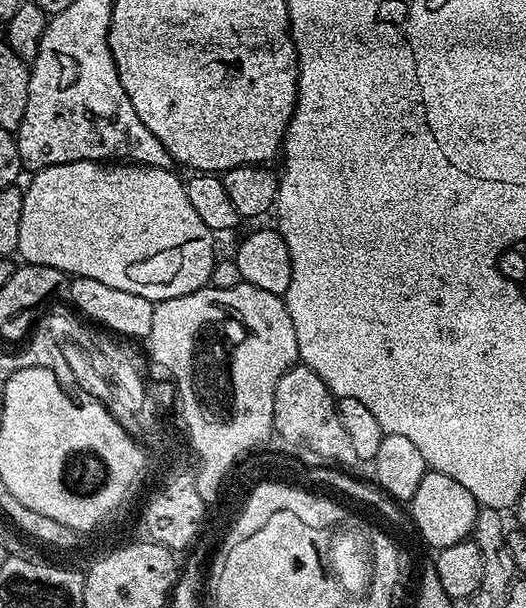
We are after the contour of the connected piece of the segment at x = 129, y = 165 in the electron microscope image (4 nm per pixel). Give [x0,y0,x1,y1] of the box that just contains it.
[17,160,215,302]

